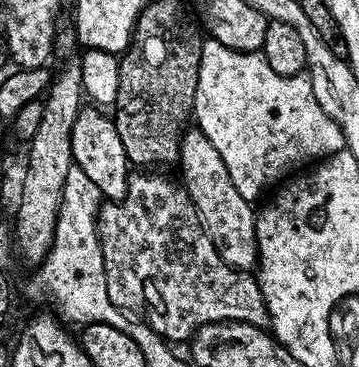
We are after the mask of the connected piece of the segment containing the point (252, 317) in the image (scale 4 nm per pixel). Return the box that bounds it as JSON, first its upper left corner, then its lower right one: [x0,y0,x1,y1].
[97,174,269,344]

